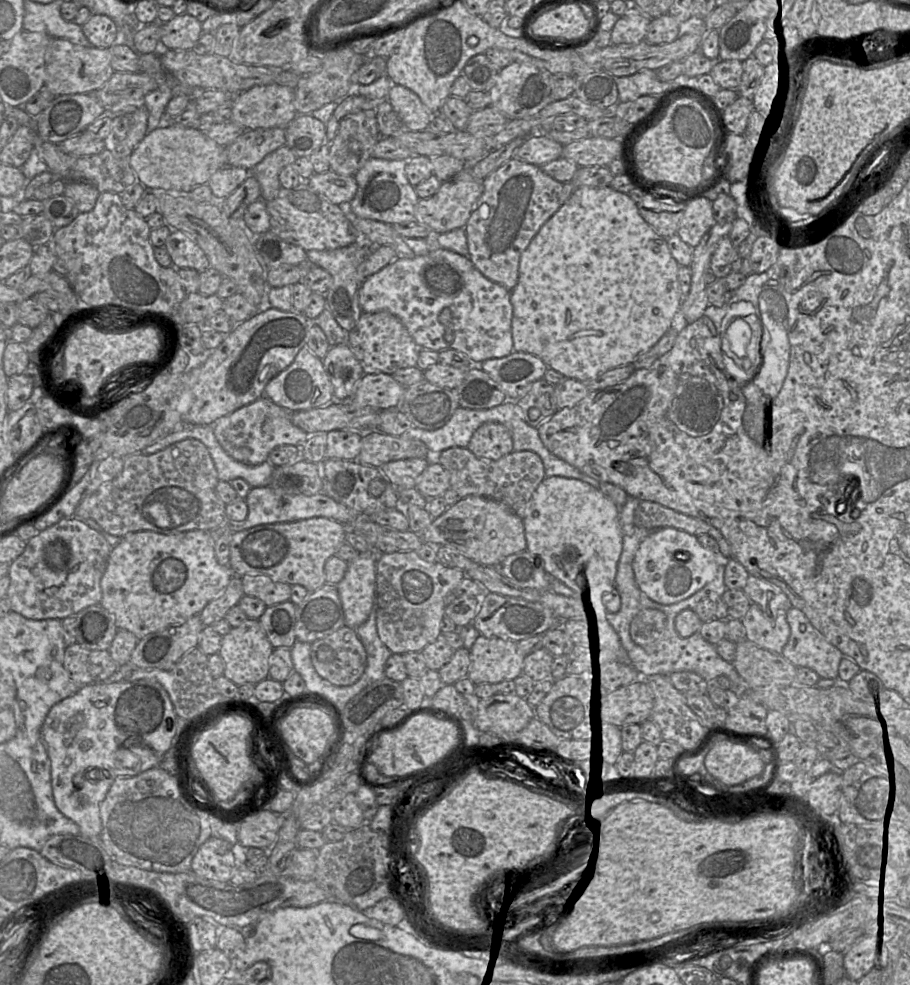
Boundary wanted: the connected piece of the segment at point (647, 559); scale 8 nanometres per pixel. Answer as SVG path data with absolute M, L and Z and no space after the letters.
M662 528L642 540L632 567L639 589L651 600L663 604L675 604L710 583L722 564L720 555L703 547L697 536L677 528Z

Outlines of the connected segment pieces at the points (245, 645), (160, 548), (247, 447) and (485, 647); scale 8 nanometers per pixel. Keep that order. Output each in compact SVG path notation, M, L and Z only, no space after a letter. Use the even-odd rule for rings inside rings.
M248 618L241 625L232 627L229 633L223 636L218 654L224 661L223 676L237 686L258 682L268 678L270 657L274 647L268 640L265 631L258 620Z
M191 530L176 534L133 532L122 537L109 555L100 583L100 605L115 618L118 629L130 631L141 639L199 615L209 602L223 593L233 576L230 567L218 562L209 531Z
M262 396L232 413L217 419L212 427L223 450L233 459L247 465L258 465L268 460L273 449L281 445L301 447L309 437L291 421L291 413Z
M479 635L469 653L467 677L474 684L513 680L522 673L525 656L519 653L515 642Z

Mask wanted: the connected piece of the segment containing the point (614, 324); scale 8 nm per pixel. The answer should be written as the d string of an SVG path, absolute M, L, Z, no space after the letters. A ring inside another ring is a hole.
M575 187L569 199L543 224L538 233L523 251L519 262L519 277L510 291L513 306L512 338L514 351L527 352L541 358L548 368L566 378L587 382L612 368L631 365L635 358L650 349L670 328L675 314L682 304L678 282L679 264L671 255L666 239L659 235L640 215L637 204L628 194L609 187Z

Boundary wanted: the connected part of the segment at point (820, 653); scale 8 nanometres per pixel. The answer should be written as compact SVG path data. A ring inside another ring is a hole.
M798 608L786 613L790 627L789 639L781 655L796 667L815 671L821 679L838 678L842 652L832 645Z

